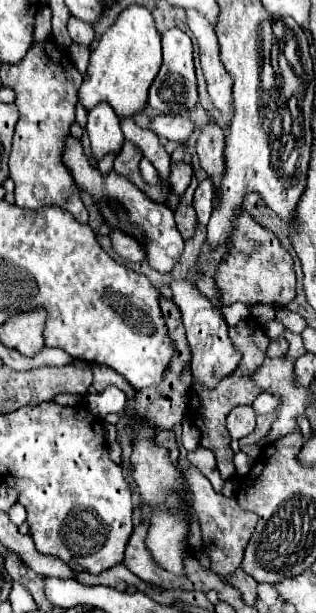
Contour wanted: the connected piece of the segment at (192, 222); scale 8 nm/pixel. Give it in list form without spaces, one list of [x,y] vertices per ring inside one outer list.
[[[192,181],[190,187],[184,191],[182,199],[180,199],[180,205],[176,207],[174,211],[174,217],[176,217],[176,225],[178,225],[178,231],[182,235],[184,241],[188,241],[194,233],[196,233],[196,227],[198,227],[198,221],[196,221],[196,213],[194,213],[194,207],[192,207],[192,195],[198,187],[198,181]]]

